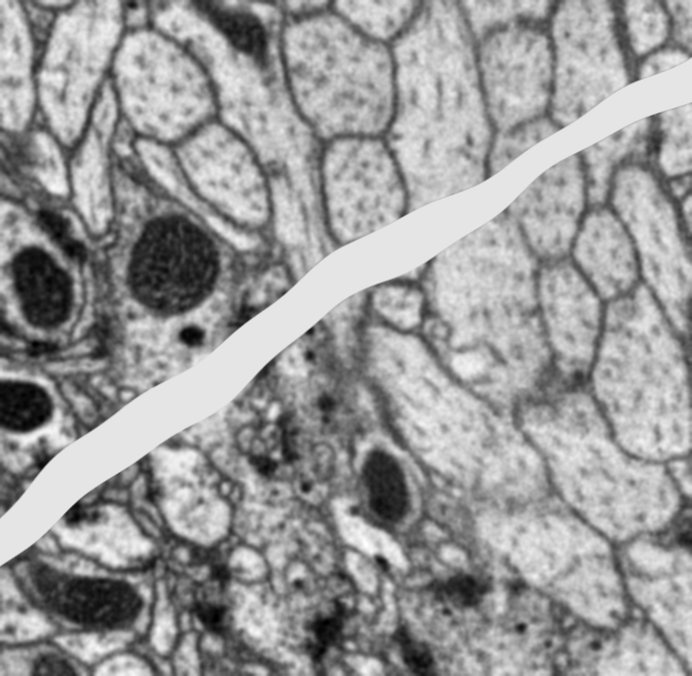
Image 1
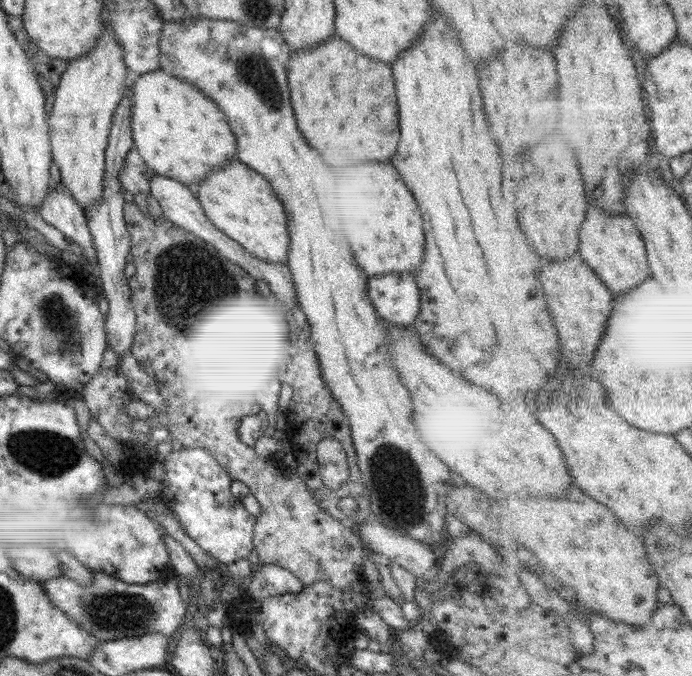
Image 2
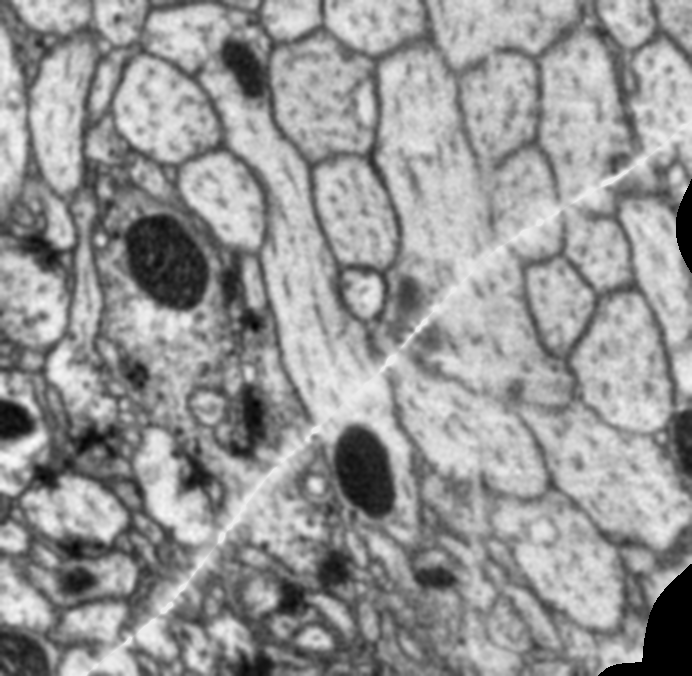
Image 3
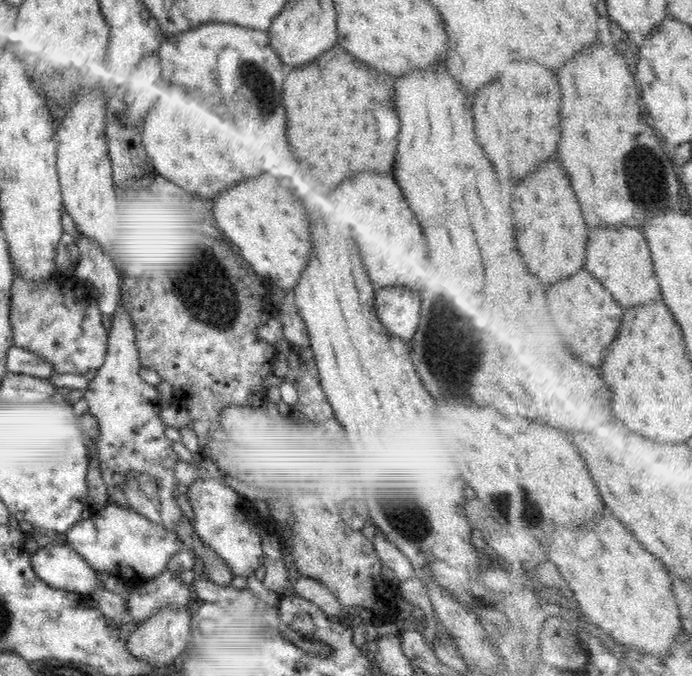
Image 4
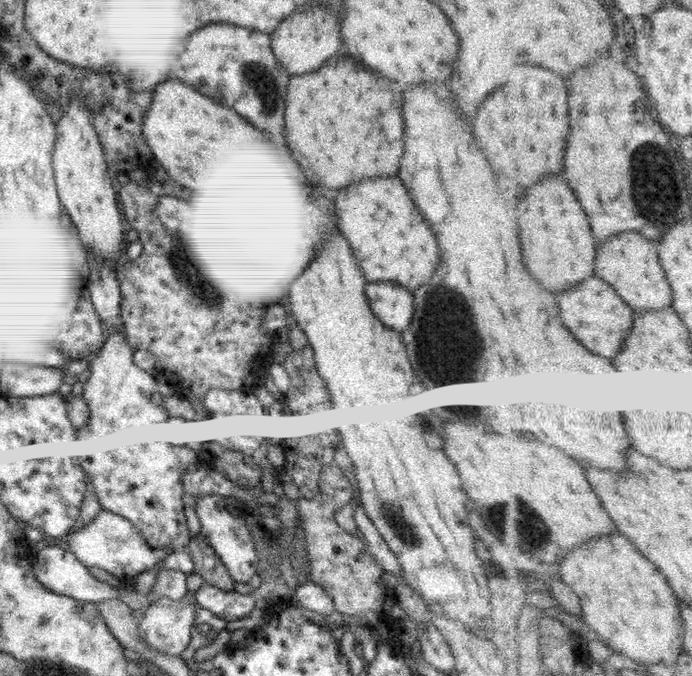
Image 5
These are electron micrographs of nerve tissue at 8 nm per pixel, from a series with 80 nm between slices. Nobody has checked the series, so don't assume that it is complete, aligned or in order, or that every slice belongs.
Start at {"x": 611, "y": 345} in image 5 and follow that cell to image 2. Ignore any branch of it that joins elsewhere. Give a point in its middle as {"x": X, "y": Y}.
{"x": 581, "y": 304}

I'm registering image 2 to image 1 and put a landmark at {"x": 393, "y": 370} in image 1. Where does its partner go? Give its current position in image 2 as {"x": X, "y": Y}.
{"x": 396, "y": 361}

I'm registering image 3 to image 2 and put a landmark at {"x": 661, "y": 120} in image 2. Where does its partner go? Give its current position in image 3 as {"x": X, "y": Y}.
{"x": 639, "y": 122}

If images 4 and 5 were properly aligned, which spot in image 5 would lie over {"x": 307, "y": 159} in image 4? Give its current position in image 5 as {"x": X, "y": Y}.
{"x": 313, "y": 157}

